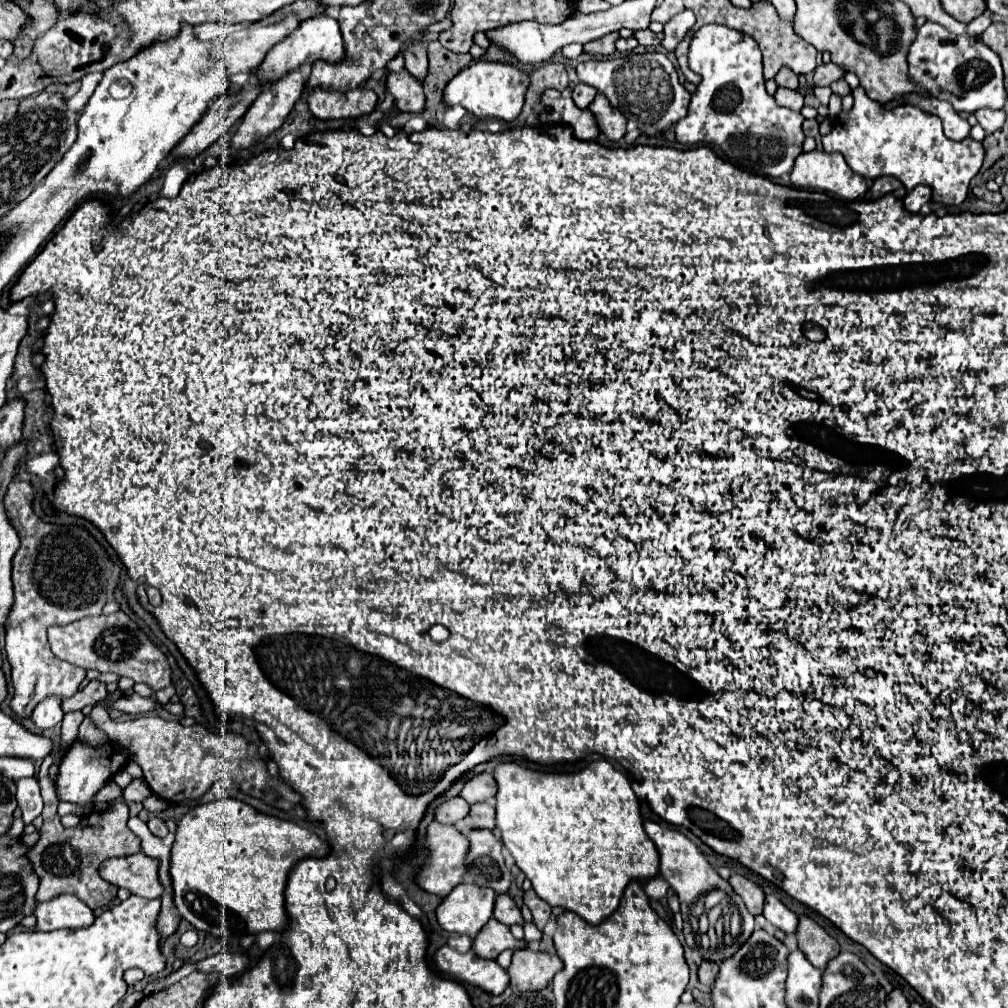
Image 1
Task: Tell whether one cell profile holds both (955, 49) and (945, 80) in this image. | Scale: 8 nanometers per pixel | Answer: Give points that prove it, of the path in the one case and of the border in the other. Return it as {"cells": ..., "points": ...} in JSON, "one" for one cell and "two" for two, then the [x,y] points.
{"cells":"one","points":[[952,65]]}

